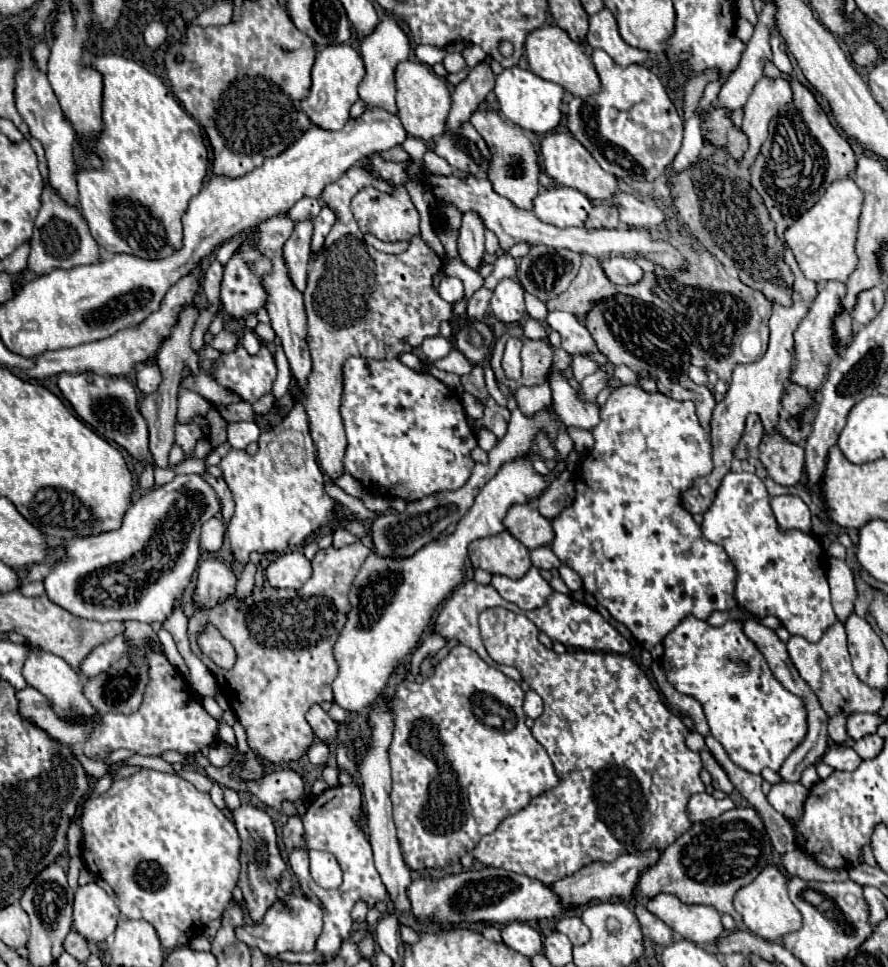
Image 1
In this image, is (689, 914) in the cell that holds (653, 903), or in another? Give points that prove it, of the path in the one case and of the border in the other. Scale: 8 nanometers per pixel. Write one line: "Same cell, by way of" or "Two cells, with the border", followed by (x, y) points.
Same cell, by way of (671, 911)

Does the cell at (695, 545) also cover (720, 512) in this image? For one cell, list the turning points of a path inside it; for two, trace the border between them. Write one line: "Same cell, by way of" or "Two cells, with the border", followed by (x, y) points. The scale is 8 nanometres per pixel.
Two cells, with the border (700, 527), (703, 537), (707, 541), (721, 545), (735, 566), (737, 572), (735, 599), (737, 605)

